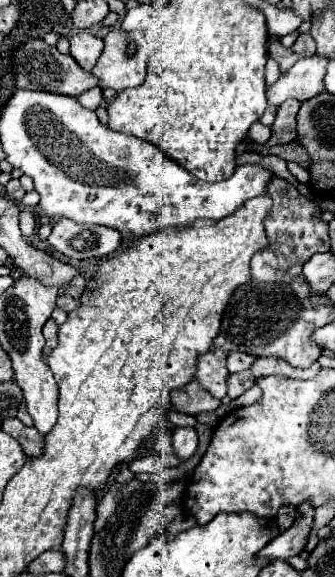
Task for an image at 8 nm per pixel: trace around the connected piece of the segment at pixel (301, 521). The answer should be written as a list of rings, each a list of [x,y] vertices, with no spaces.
[[[304,503],[298,507],[298,519],[296,523],[280,533],[278,537],[274,537],[260,553],[258,557],[264,557],[264,559],[270,559],[270,561],[286,561],[288,557],[292,555],[298,555],[302,553],[304,545],[306,545],[306,539],[312,531],[312,517],[314,517],[314,509],[310,503]]]

